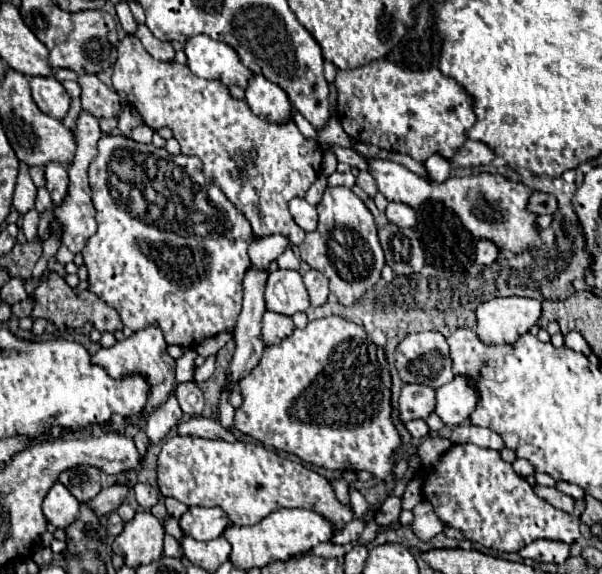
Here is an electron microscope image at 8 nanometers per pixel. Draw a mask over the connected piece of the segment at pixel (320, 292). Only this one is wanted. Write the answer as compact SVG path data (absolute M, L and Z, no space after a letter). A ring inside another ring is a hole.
M310 269L304 275L304 285L310 293L310 305L312 307L320 307L320 305L326 303L326 299L328 299L328 279L320 271Z

